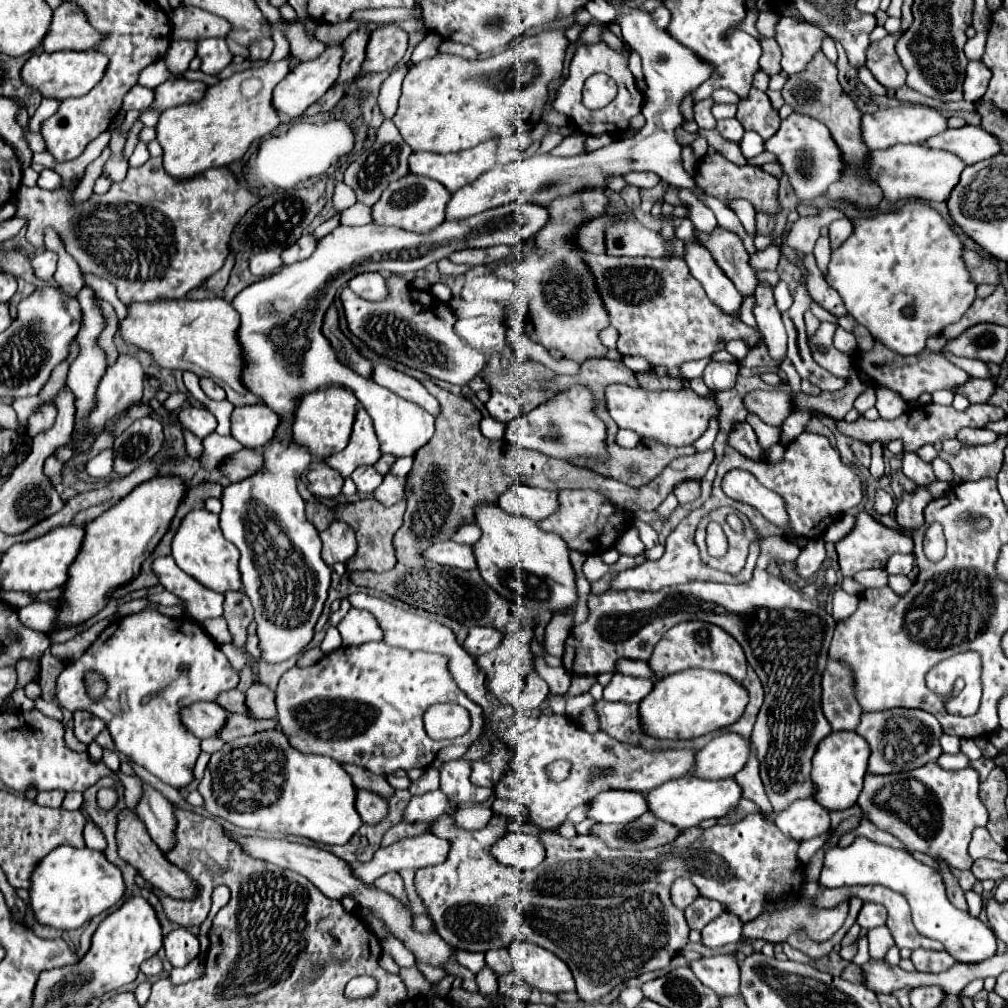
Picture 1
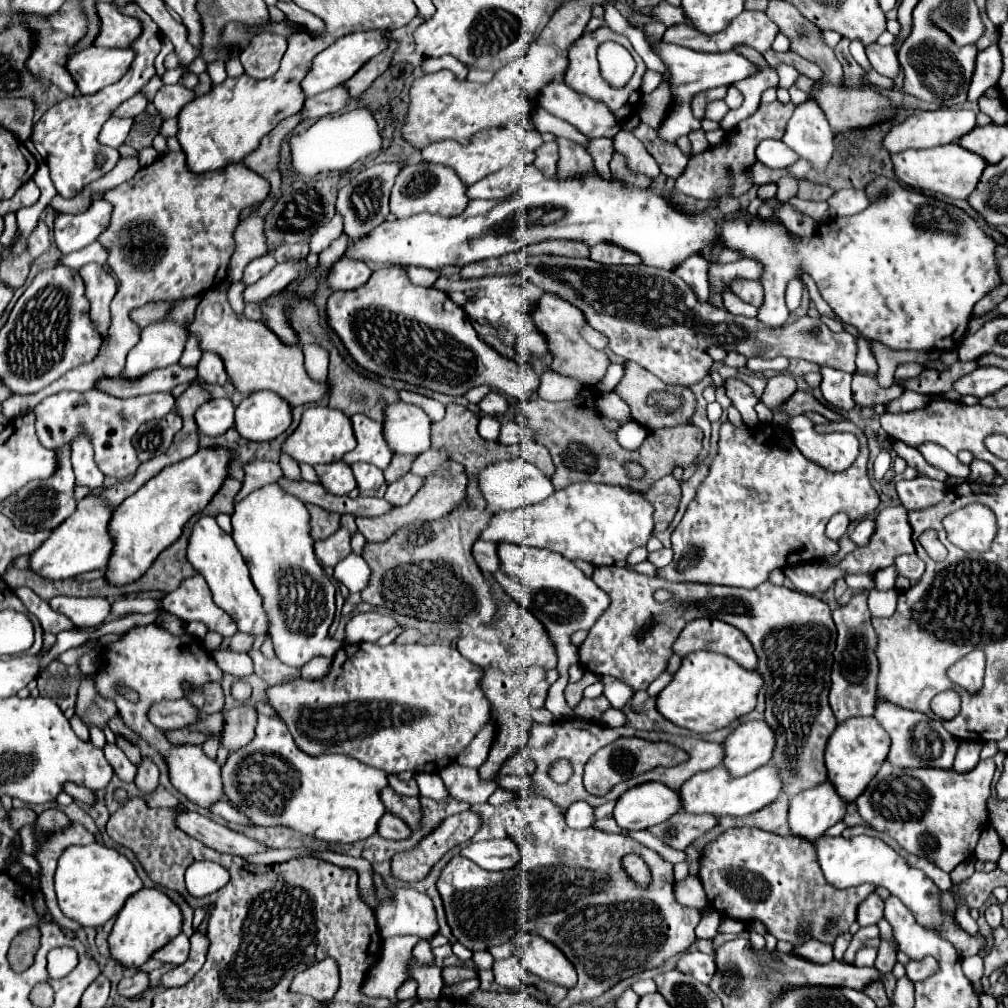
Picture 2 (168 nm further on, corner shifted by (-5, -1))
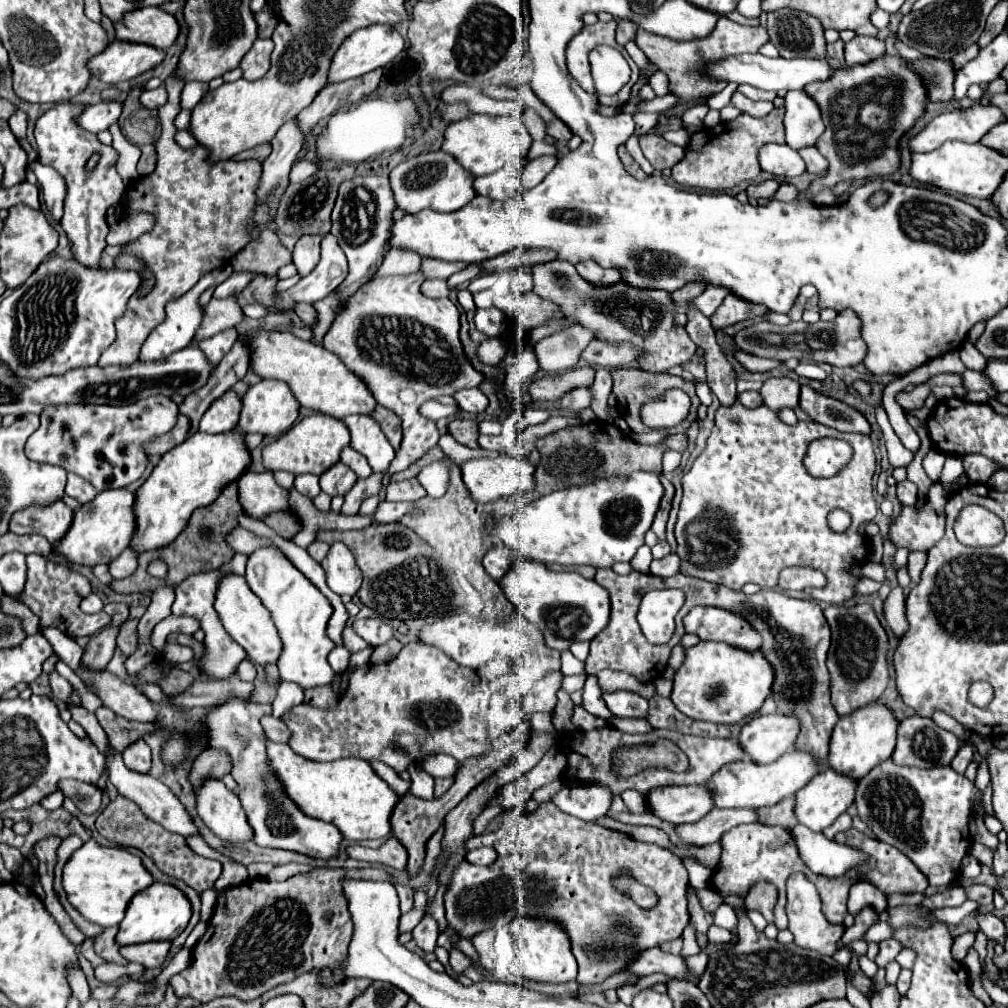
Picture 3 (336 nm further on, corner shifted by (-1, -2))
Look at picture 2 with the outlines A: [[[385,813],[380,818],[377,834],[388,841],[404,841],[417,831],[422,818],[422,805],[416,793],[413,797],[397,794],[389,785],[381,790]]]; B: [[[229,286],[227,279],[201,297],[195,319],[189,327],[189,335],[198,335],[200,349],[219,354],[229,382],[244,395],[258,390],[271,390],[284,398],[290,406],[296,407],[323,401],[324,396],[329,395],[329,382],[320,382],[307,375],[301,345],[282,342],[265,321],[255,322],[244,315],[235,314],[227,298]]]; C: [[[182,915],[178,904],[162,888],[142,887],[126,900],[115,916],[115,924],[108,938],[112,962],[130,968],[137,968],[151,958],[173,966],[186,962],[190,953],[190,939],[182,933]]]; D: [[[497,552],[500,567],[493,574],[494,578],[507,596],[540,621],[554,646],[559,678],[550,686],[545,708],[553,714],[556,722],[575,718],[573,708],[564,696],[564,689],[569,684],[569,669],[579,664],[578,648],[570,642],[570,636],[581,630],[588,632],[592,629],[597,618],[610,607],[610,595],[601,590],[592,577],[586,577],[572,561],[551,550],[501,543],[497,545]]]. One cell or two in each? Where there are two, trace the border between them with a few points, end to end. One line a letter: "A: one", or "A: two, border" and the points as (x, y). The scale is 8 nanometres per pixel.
A: two, border (385, 813), (389, 812), (399, 817), (412, 831)
B: one
C: two, border (181, 933), (172, 937), (151, 957)
D: one

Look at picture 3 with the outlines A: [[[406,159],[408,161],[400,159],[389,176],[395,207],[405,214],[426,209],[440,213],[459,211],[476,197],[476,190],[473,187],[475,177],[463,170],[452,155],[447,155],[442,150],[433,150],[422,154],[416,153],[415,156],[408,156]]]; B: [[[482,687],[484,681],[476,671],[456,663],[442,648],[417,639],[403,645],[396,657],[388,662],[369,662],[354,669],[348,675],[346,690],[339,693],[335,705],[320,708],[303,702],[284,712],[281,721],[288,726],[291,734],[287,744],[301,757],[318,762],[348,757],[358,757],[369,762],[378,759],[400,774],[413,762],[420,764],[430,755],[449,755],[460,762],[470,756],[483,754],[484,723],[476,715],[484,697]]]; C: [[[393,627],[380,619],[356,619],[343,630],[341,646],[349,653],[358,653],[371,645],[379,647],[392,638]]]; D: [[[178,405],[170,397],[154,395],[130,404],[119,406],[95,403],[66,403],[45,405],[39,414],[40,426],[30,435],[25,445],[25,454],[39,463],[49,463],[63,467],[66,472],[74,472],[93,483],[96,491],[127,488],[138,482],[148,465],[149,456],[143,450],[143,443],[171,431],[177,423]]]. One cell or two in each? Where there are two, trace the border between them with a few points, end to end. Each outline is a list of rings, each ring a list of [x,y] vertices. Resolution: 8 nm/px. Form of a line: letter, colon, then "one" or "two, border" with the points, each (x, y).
A: one
B: one
C: two, border (350, 624), (350, 627), (369, 645)
D: one

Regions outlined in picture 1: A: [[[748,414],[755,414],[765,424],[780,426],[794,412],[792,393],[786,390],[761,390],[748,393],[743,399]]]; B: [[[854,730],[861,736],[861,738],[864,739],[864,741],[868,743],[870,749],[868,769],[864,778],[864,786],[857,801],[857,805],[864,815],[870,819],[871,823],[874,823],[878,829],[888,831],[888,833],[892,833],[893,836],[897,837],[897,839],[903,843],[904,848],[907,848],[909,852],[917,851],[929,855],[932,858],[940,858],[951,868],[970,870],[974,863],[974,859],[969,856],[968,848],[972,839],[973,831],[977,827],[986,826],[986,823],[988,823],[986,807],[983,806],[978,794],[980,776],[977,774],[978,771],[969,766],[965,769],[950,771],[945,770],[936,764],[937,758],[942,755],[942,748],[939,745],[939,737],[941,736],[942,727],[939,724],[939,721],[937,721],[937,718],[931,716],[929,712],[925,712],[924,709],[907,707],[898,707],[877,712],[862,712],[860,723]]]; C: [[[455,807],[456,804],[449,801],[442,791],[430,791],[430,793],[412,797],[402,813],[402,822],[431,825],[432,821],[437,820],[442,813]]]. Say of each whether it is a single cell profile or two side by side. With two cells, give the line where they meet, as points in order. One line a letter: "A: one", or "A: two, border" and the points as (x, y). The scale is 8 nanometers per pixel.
A: one
B: two, border (935, 761), (932, 760), (917, 768), (900, 772), (867, 772)
C: one

